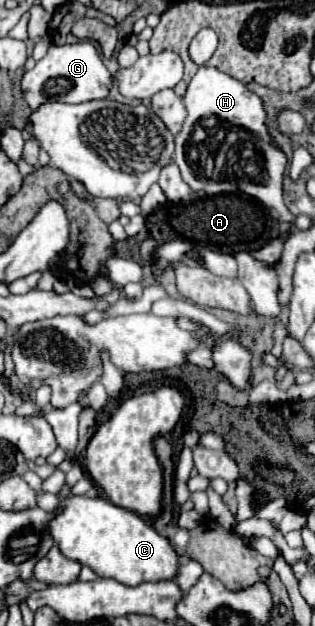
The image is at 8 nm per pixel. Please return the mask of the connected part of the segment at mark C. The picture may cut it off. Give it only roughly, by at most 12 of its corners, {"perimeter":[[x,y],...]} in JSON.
{"perimeter":[[73,495],[49,523],[67,559],[127,587],[181,557],[137,513]]}

